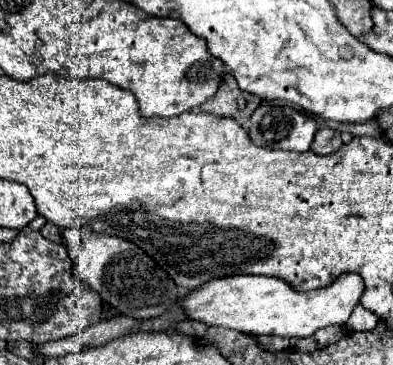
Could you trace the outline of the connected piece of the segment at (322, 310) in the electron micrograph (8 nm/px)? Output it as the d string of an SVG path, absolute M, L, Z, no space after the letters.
M354 272L338 276L324 288L298 292L290 284L278 278L266 276L228 276L210 284L202 284L198 292L190 292L184 300L188 318L200 320L208 326L224 326L240 330L244 334L278 334L286 338L312 336L316 330L346 324L354 306L360 304L364 292L364 280Z

